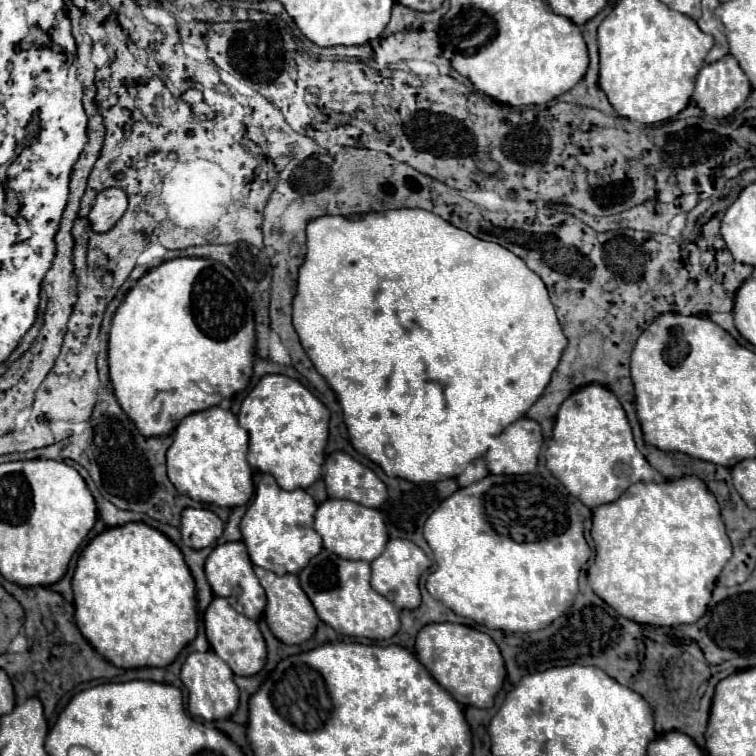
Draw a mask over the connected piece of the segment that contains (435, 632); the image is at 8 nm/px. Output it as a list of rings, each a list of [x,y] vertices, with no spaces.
[[[427,624],[417,634],[415,654],[419,662],[433,674],[433,678],[453,694],[463,706],[491,708],[495,694],[501,690],[505,680],[505,664],[499,646],[485,632],[463,624]]]

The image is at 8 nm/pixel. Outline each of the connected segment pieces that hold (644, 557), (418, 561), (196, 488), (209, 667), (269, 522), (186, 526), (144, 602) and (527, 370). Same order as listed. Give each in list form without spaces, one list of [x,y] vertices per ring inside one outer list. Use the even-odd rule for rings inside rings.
[[[683,476],[663,484],[633,484],[619,500],[593,508],[591,538],[597,546],[595,564],[587,572],[593,592],[621,616],[651,626],[697,622],[705,614],[715,580],[733,552],[719,504],[697,476]]]
[[[391,538],[383,550],[383,554],[379,558],[375,558],[371,562],[371,586],[375,588],[375,592],[379,592],[381,596],[385,596],[387,600],[391,600],[399,610],[403,608],[417,608],[421,604],[421,592],[419,592],[419,576],[431,566],[431,560],[425,556],[425,552],[413,544],[411,540],[405,538]]]
[[[213,406],[209,410],[193,412],[185,416],[179,426],[175,428],[175,438],[173,444],[167,450],[167,474],[173,486],[181,492],[187,494],[189,498],[205,504],[215,504],[215,506],[243,506],[249,502],[253,496],[253,480],[251,480],[251,466],[247,462],[247,442],[249,436],[247,432],[239,426],[237,416],[229,410],[223,410],[221,406]]]
[[[213,650],[189,654],[187,660],[181,666],[179,678],[185,684],[185,688],[189,690],[187,708],[189,708],[193,718],[203,718],[203,720],[209,720],[209,722],[225,720],[237,710],[239,690],[233,682],[233,672],[223,660],[219,660],[219,656],[215,656]]]
[[[263,474],[251,504],[241,518],[241,534],[251,562],[279,576],[299,574],[307,566],[307,560],[317,556],[323,548],[321,536],[311,528],[315,508],[315,500],[305,490],[297,488],[287,492],[277,486],[271,474]]]
[[[185,508],[181,514],[183,542],[195,550],[213,546],[223,532],[221,518],[209,508]]]
[[[129,522],[97,534],[77,560],[73,574],[75,622],[93,648],[119,668],[169,666],[197,636],[196,589],[181,550],[157,528]]]
[[[401,208],[387,212],[371,212],[363,218],[321,216],[307,224],[307,254],[299,268],[297,292],[293,298],[293,326],[299,334],[301,346],[315,364],[317,372],[329,382],[343,408],[343,420],[349,430],[353,448],[379,464],[391,478],[409,482],[441,482],[457,478],[471,460],[481,458],[491,436],[499,436],[503,428],[523,418],[535,400],[547,388],[553,370],[559,364],[567,338],[557,322],[555,308],[543,280],[527,268],[527,264],[507,248],[475,238],[473,234],[455,228],[441,216],[421,208]]]

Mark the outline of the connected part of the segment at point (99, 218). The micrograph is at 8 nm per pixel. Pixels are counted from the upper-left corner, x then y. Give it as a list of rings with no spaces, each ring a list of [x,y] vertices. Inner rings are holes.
[[[107,188],[99,192],[95,206],[91,208],[89,222],[95,232],[107,232],[127,210],[127,194],[121,188]]]

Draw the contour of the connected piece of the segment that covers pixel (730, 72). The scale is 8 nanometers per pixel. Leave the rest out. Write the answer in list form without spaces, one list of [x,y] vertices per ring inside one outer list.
[[[727,54],[703,66],[695,80],[693,102],[709,116],[723,118],[737,110],[751,94],[751,84],[737,60]]]

